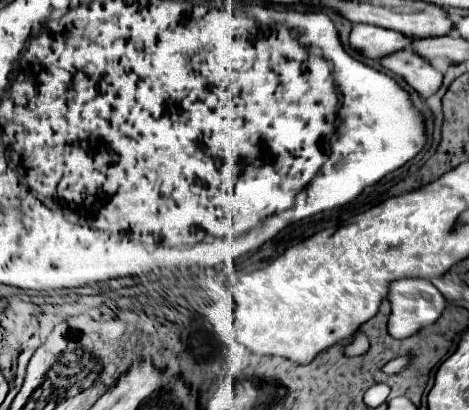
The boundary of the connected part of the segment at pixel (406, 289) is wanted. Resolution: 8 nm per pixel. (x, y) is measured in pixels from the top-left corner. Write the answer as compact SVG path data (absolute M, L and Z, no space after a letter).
M397 279L389 285L389 301L391 301L391 317L389 317L389 333L395 339L405 339L415 335L415 331L433 325L445 309L445 297L429 279Z

